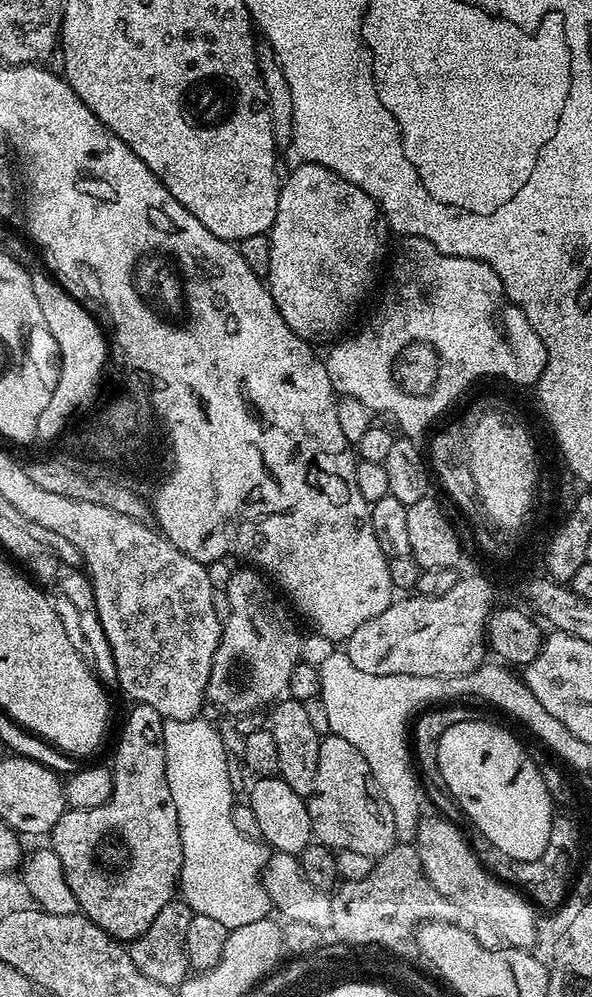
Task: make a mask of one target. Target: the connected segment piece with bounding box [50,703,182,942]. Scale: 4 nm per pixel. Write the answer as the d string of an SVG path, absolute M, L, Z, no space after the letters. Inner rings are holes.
M133 703L131 707L116 744L116 761L110 764L112 793L104 804L106 810L88 816L108 820L104 824L104 840L100 838L100 842L114 846L112 854L120 846L124 850L122 856L116 852L116 860L120 862L106 864L102 860L98 866L96 858L76 858L74 828L68 828L68 820L74 816L67 810L66 818L58 818L50 833L50 847L58 854L58 862L62 862L66 886L74 894L77 909L106 935L121 942L137 940L146 926L154 922L158 910L177 895L182 870L178 810L174 810L174 798L170 798L170 782L166 778L165 719L154 706Z

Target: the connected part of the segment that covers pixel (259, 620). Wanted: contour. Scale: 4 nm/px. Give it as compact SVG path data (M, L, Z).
M248 566L240 567L244 568L233 569L230 583L225 590L230 600L231 614L221 629L206 693L211 703L213 701L232 714L246 714L282 700L288 694L292 670L302 658L302 638L292 618L291 609L280 602L279 593L262 572Z

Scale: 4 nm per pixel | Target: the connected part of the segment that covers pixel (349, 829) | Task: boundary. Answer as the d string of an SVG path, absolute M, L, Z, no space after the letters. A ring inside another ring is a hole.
M329 734L321 739L318 778L314 778L314 790L306 799L315 843L325 844L335 853L354 850L357 854L379 858L397 843L394 814L390 814L390 806L386 806L372 783L366 758L346 738Z

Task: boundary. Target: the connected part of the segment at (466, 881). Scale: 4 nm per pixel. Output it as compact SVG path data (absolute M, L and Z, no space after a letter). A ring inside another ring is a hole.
M430 816L416 831L414 843L420 851L422 870L426 878L430 878L434 890L450 898L450 902L454 902L454 906L458 906L465 917L472 916L473 921L492 923L507 947L533 949L536 942L537 909L532 901L511 883L503 884L498 877L491 876L484 869L483 862L472 853L467 838L450 821L440 816Z

